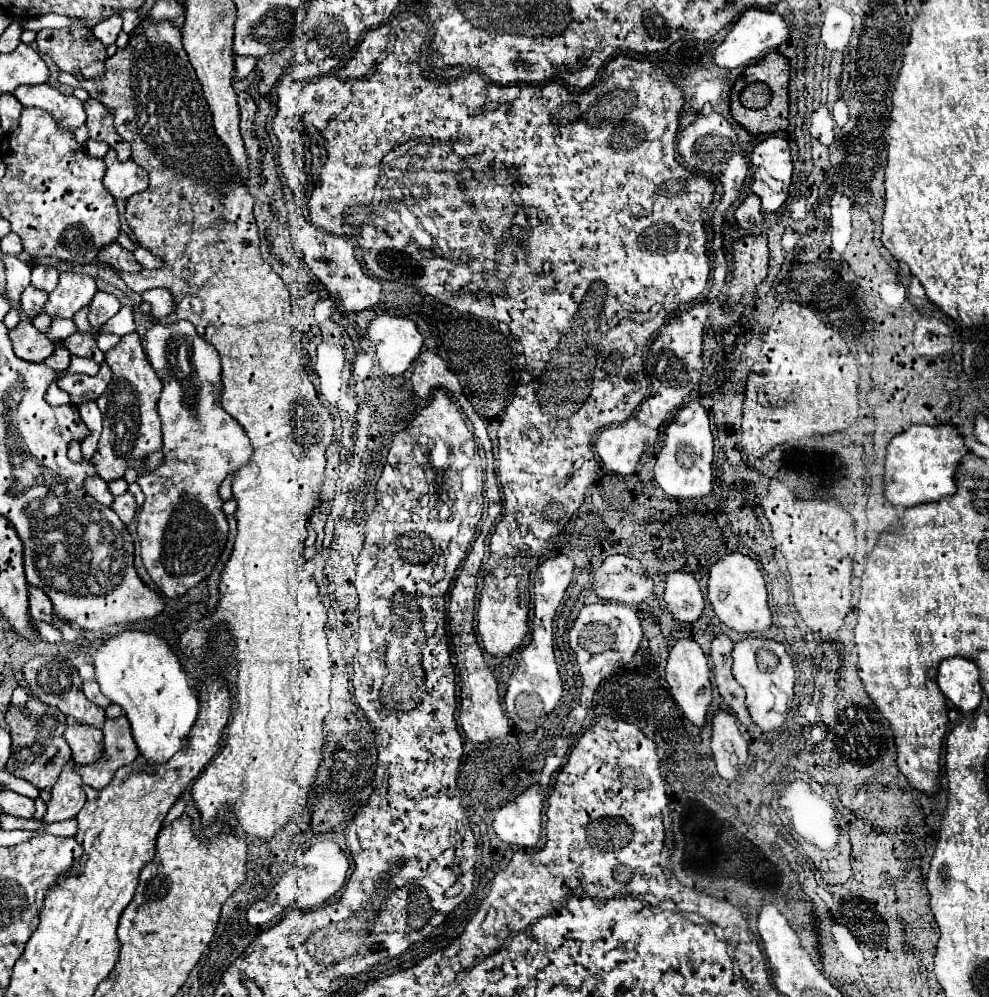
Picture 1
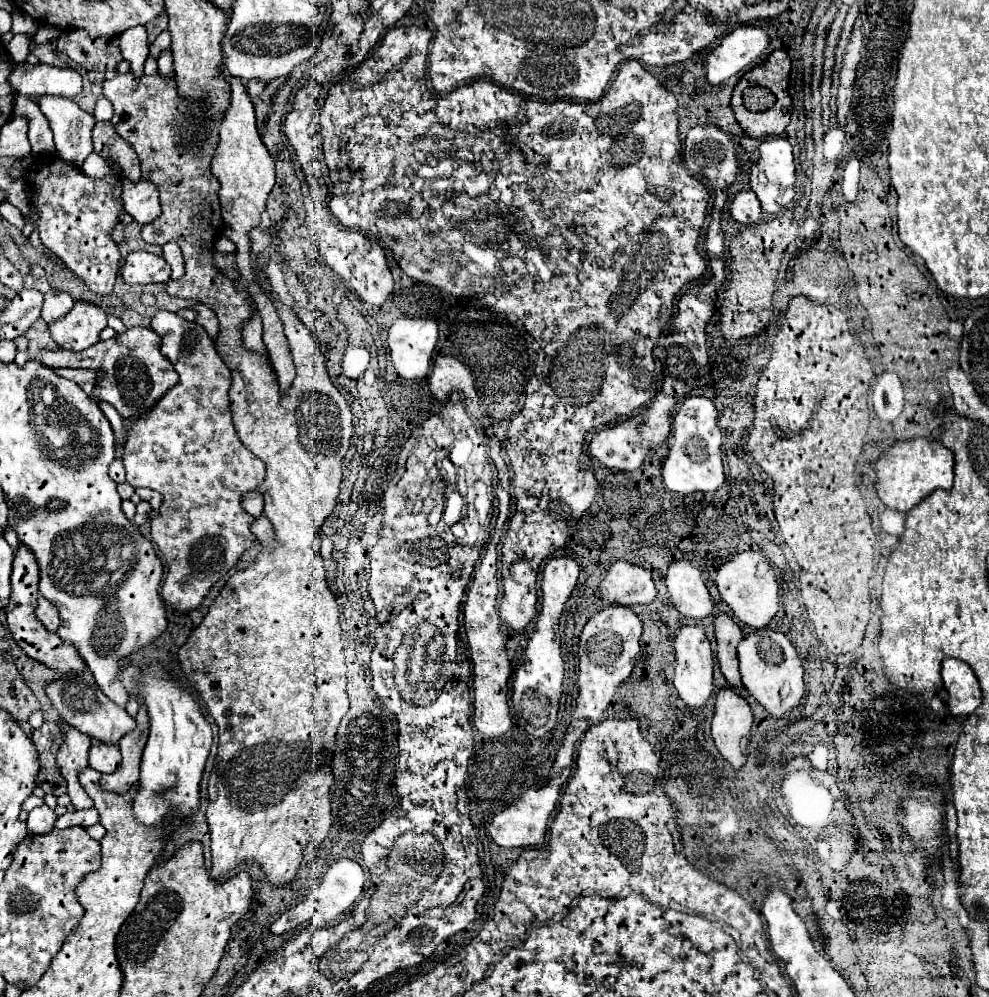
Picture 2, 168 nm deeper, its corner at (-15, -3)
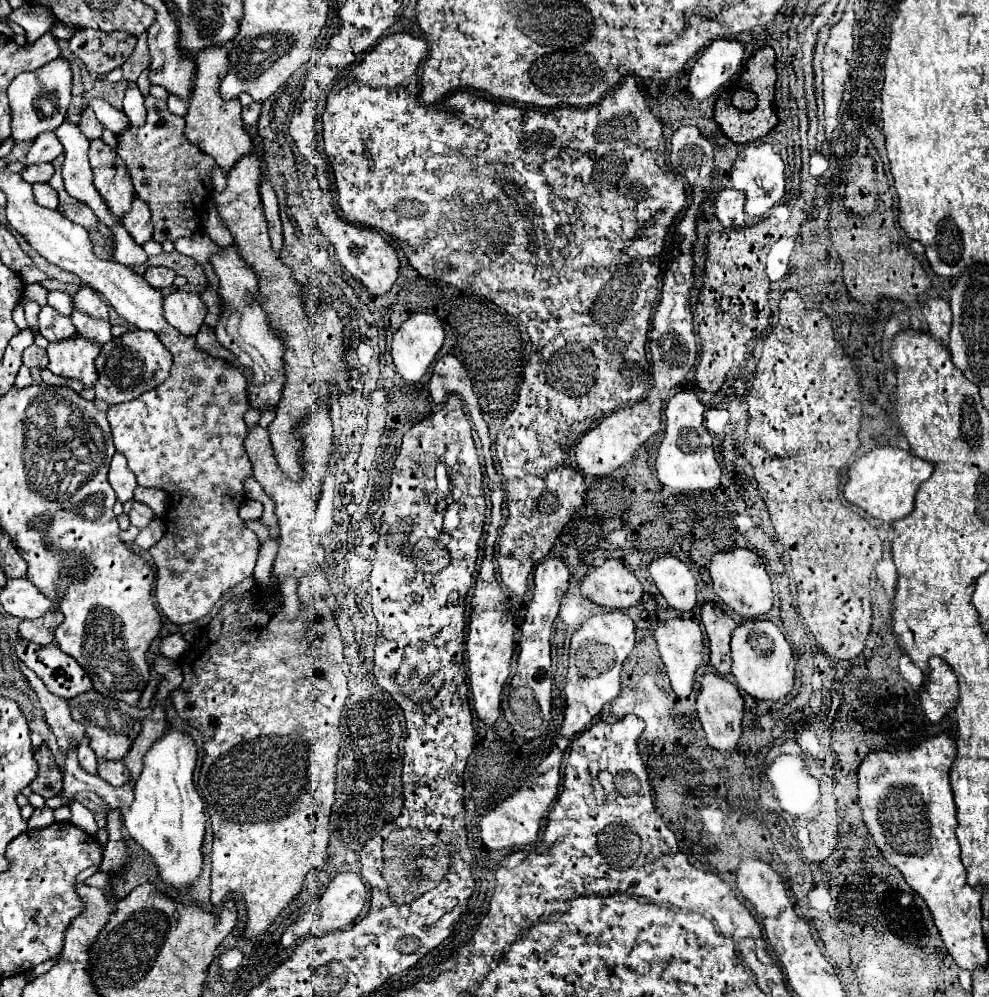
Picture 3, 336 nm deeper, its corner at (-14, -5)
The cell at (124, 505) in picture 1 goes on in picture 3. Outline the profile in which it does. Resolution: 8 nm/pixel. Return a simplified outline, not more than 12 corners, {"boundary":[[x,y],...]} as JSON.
{"boundary":[[133,500],[129,520],[145,528],[153,518],[153,510]]}

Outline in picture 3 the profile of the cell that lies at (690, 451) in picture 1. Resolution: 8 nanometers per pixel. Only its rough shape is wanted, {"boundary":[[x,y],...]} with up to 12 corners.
{"boundary":[[691,390],[665,404],[661,484],[719,486],[721,468]]}

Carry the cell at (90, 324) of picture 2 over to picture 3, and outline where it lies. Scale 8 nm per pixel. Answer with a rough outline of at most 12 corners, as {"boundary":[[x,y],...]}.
{"boundary":[[75,336],[49,344],[49,370],[89,390],[99,346]]}

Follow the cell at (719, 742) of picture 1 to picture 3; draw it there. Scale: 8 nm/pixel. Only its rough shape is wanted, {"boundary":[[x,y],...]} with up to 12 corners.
{"boundary":[[717,674],[701,676],[697,716],[715,750],[737,748],[743,698]]}

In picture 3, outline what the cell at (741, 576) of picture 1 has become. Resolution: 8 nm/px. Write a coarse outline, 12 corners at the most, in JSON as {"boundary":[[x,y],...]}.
{"boundary":[[747,548],[711,556],[717,596],[743,618],[773,606],[763,560]]}

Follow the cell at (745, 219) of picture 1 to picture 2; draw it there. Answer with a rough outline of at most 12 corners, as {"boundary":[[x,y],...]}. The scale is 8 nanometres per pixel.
{"boundary":[[752,190],[732,200],[732,218],[744,226],[762,220]]}

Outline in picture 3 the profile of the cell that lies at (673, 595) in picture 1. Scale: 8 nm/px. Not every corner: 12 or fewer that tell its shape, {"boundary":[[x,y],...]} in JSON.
{"boundary":[[675,556],[647,564],[655,586],[679,612],[697,606],[695,578]]}

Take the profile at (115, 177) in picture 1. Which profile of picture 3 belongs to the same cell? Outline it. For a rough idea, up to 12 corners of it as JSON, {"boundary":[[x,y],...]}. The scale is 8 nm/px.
{"boundary":[[133,200],[123,226],[139,246],[151,240],[149,208]]}

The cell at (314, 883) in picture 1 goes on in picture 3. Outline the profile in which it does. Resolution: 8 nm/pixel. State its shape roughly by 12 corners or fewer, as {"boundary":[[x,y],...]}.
{"boundary":[[337,874],[321,900],[289,926],[283,948],[343,930],[361,914],[367,888]]}

